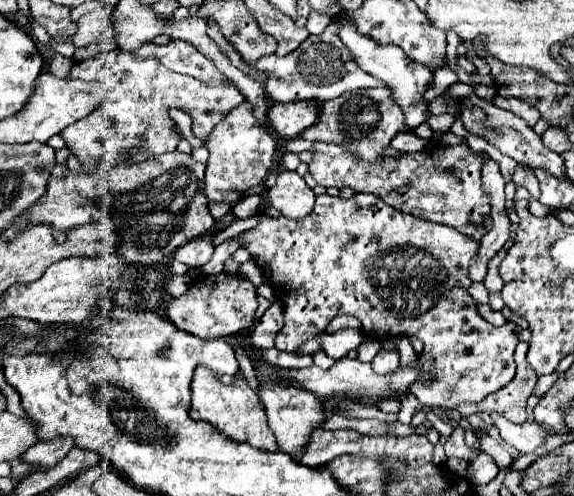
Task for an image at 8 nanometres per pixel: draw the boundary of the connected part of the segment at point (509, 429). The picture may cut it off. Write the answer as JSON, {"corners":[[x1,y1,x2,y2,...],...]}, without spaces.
{"corners":[[491,413,491,419,493,419,493,425,499,429,501,439,513,445,519,453,533,453,547,437,547,431,543,431,543,427,539,427,539,423,535,421,513,423,501,413]]}

